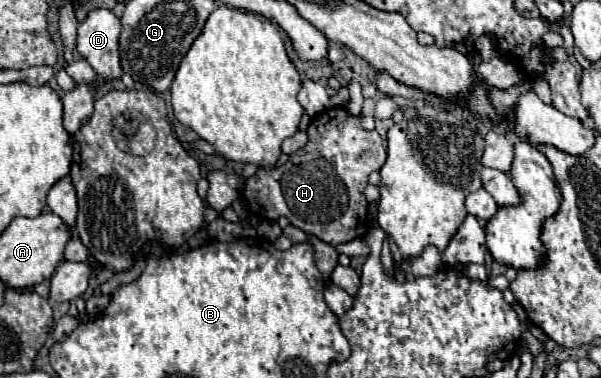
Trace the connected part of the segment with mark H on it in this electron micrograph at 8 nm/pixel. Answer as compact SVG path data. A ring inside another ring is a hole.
M341 107L329 109L321 113L319 117L315 117L311 125L307 127L307 135L309 135L309 143L303 149L299 149L295 155L291 155L285 165L271 167L271 169L259 167L257 173L247 179L245 189L243 189L243 197L247 205L251 207L251 211L271 221L283 215L289 219L293 227L299 227L305 233L311 233L329 245L347 243L365 235L367 233L367 223L365 223L367 199L363 191L367 187L367 177L373 171L379 171L387 159L383 139L379 137L377 131L363 129L359 115L351 115L349 111Z

